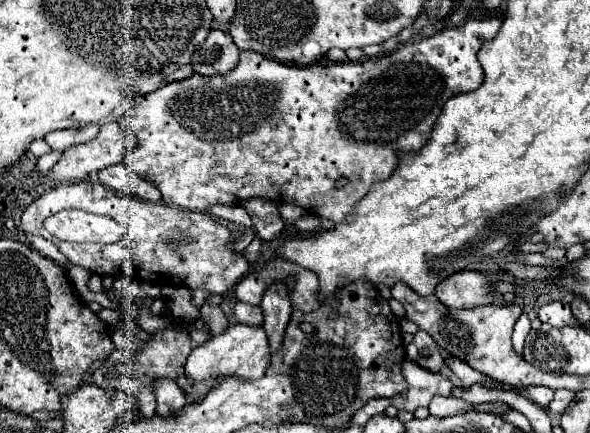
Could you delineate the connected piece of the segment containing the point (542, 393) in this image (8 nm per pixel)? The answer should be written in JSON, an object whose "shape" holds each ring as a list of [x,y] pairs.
{"shape":[[[530,387],[530,389],[524,389],[524,395],[540,407],[548,407],[554,397],[554,391],[548,387]]]}

